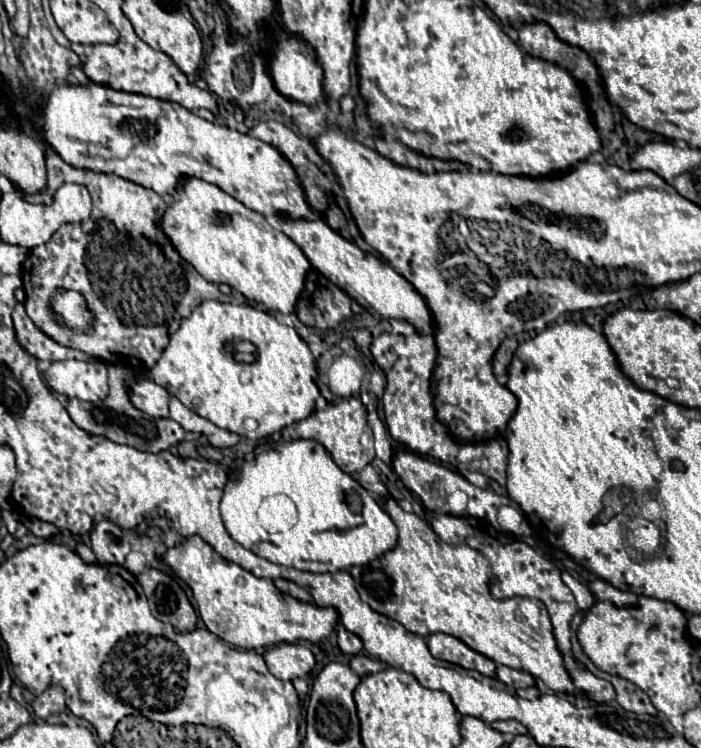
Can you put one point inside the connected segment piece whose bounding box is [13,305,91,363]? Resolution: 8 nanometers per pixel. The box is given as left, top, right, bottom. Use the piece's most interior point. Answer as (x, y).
(43, 348)

